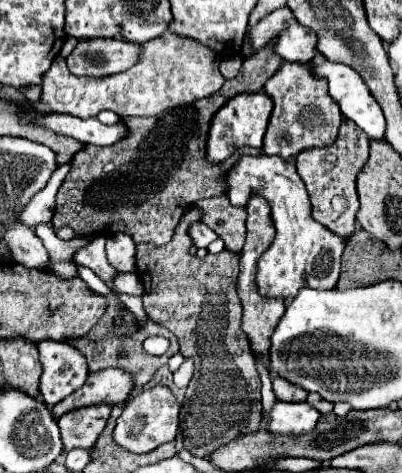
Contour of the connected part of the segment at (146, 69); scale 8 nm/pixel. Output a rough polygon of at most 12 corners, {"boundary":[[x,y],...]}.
{"boundary":[[164,31],[110,77],[58,55],[40,101],[80,119],[152,117],[224,85],[222,59]]}

